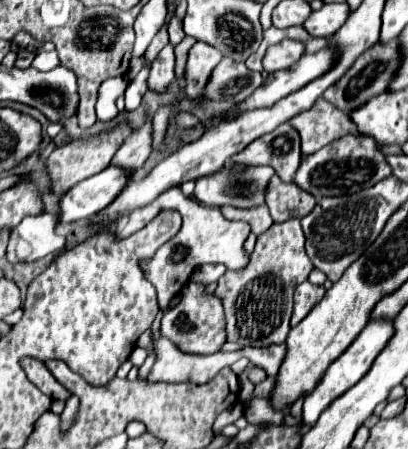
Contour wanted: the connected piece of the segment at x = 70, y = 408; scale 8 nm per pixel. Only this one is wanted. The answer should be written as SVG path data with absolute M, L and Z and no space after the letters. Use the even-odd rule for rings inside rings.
M69 396L67 404L65 404L65 410L63 410L63 414L61 414L61 418L63 418L63 428L69 426L71 418L73 418L75 412L77 412L77 406L79 406L79 398L77 398L77 396Z

